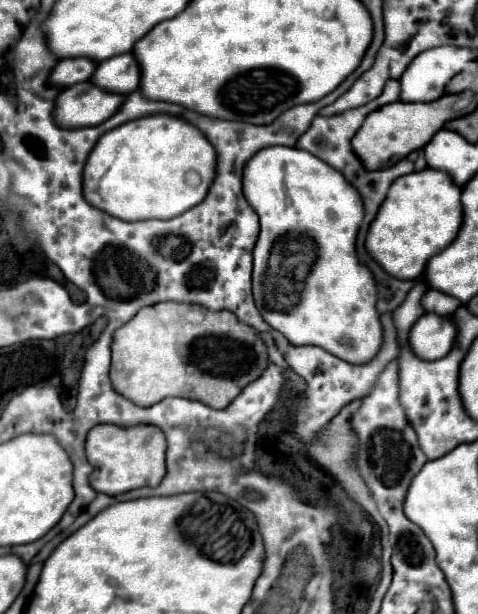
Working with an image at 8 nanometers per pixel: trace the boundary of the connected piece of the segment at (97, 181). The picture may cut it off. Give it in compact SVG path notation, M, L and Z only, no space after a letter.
M149 115L107 131L83 169L83 197L89 205L123 221L173 219L207 195L215 177L215 149L205 135L173 115Z

